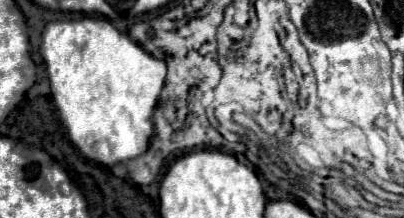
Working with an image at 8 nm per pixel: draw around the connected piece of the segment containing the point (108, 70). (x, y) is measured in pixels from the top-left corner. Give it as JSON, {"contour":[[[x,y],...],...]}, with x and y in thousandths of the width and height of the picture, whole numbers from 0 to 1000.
{"contour":[[[225,78],[116,106],[101,161],[101,261],[116,298],[126,436],[146,546],[166,592],[176,656],[215,729],[280,766],[364,693],[379,619],[379,500],[408,381],[413,289],[359,243],[349,206],[339,206],[319,161],[295,151],[270,96]]]}

